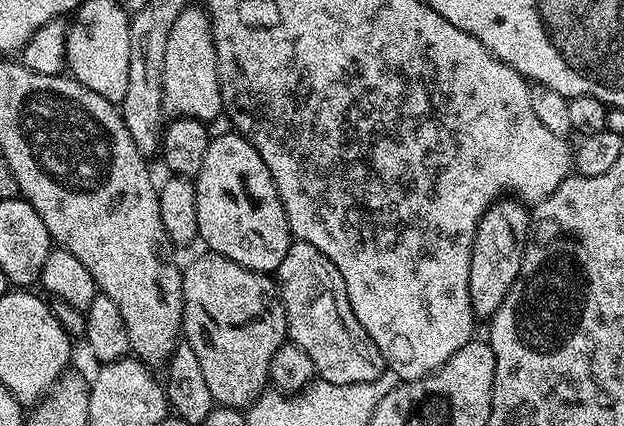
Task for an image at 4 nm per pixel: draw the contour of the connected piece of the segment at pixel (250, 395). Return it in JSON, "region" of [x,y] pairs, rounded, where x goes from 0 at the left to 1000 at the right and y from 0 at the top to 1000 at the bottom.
{"region":[[[330,589],[327,599],[295,622],[290,643],[296,711],[293,798],[313,822],[319,869],[325,869],[343,941],[364,958],[393,962],[426,918],[434,840],[441,840],[441,822],[458,805],[457,721],[450,716],[450,688],[436,646],[396,634],[383,624],[383,615],[370,615],[370,606],[357,606],[348,592]]]}

